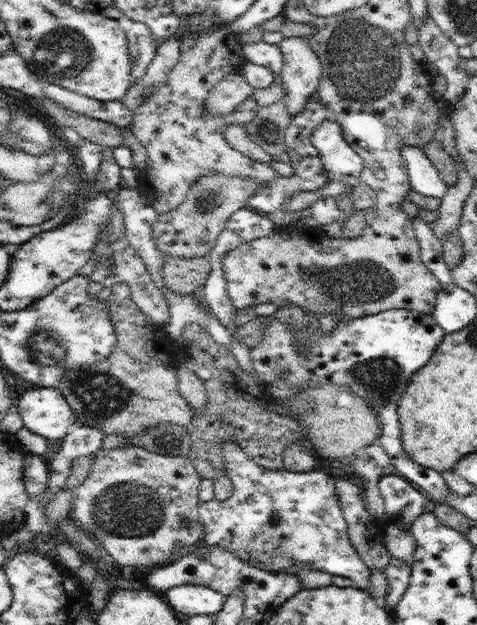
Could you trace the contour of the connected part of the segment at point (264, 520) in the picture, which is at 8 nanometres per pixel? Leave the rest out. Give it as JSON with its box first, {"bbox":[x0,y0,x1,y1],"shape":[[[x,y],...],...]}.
{"bbox":[196,440,371,591],"shape":[[[234,440],[223,443],[222,458],[226,466],[225,474],[231,480],[233,493],[225,501],[213,500],[208,503],[199,503],[198,515],[204,526],[204,538],[196,548],[197,556],[207,555],[207,549],[200,546],[219,545],[243,561],[253,559],[257,567],[262,567],[274,573],[282,572],[291,565],[310,563],[312,569],[326,571],[336,576],[351,579],[356,587],[370,591],[371,570],[365,566],[355,547],[350,543],[347,522],[343,517],[342,508],[336,495],[336,477],[324,471],[312,470],[310,472],[295,473],[280,470],[268,470],[254,463],[248,457],[246,450]]]}

